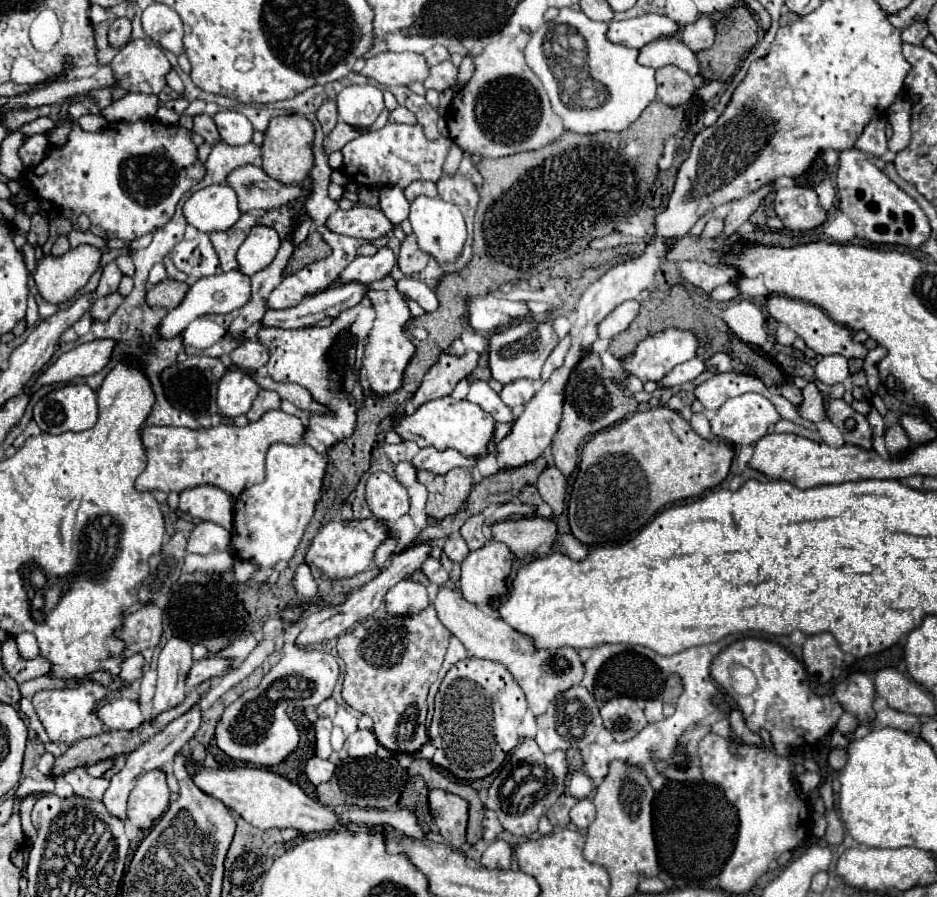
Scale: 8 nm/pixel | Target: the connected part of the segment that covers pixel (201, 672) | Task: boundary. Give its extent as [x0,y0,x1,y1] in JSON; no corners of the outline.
[187,657,233,691]

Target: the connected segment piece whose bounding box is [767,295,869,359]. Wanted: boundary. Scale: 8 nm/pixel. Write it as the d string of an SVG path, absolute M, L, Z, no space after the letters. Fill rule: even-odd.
M773 295L767 301L767 311L775 321L787 323L805 341L805 345L809 349L813 349L817 355L823 355L823 357L825 355L843 355L847 359L865 359L869 353L869 349L863 343L853 341L853 335L845 325L835 323L825 311L821 311L815 305L809 305L805 301L795 301L789 297L781 297L781 295Z

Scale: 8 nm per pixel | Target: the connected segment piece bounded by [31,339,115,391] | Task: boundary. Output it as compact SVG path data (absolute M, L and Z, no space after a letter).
M101 339L101 341L91 341L73 347L71 351L63 353L31 387L31 391L39 389L41 385L51 385L51 383L67 383L75 377L87 377L93 373L99 373L111 357L111 351L115 347L115 341L111 339Z

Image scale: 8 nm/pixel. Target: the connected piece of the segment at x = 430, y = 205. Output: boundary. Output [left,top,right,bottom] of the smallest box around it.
[409,195,467,261]

